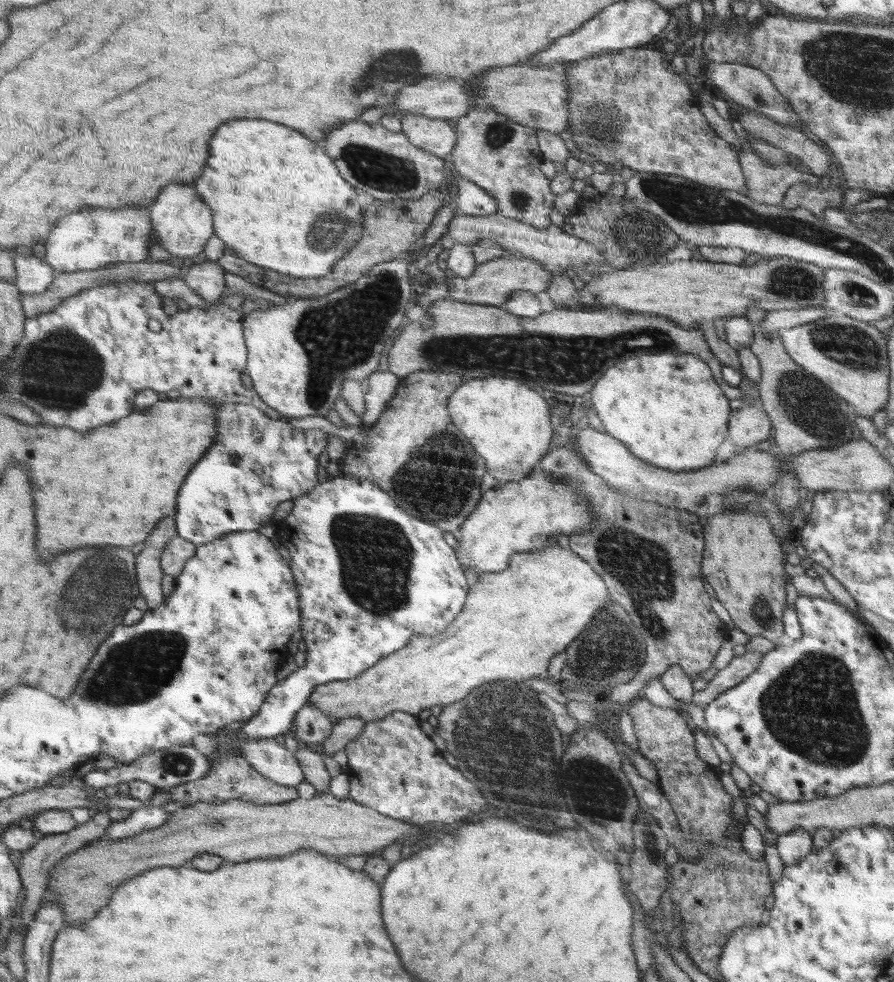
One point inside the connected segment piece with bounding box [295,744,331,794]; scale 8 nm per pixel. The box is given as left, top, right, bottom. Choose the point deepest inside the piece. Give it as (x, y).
(311, 762)

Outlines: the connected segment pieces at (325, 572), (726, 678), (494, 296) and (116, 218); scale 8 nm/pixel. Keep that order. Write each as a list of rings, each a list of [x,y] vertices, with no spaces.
[[[345,475],[332,480],[324,478],[321,484],[318,484],[307,495],[295,498],[293,503],[294,506],[290,514],[280,521],[281,531],[276,538],[283,549],[287,551],[287,557],[292,567],[292,576],[295,576],[296,579],[296,588],[300,589],[303,627],[298,638],[306,653],[306,663],[302,667],[297,667],[284,681],[276,683],[271,688],[270,694],[268,694],[263,706],[260,707],[258,714],[246,721],[244,726],[238,730],[237,737],[241,741],[247,741],[248,739],[272,739],[275,736],[289,733],[292,721],[295,720],[298,712],[307,705],[307,700],[316,687],[332,683],[335,680],[350,680],[362,675],[363,671],[374,667],[380,659],[384,659],[388,655],[392,655],[393,652],[400,651],[401,648],[407,646],[413,636],[438,636],[443,634],[451,626],[453,620],[461,614],[468,596],[468,584],[466,584],[464,572],[462,572],[462,568],[460,568],[460,564],[456,560],[457,554],[454,554],[454,550],[444,542],[442,530],[430,521],[414,517],[406,509],[400,508],[400,505],[395,503],[395,499],[390,494],[384,492],[383,489],[380,489],[380,486],[371,481]]]
[[[748,651],[740,656],[734,656],[730,663],[719,670],[714,677],[708,681],[706,688],[700,691],[694,691],[692,695],[692,704],[704,709],[719,694],[725,690],[736,686],[742,682],[749,674],[752,674],[759,667],[762,655],[756,651]]]
[[[516,256],[501,257],[477,265],[470,276],[449,275],[448,294],[456,302],[500,307],[515,291],[528,291],[536,295],[546,290],[551,276],[552,272],[546,270],[538,260]]]
[[[134,206],[124,210],[84,210],[80,216],[68,216],[60,222],[60,228],[52,232],[48,241],[45,260],[58,273],[73,273],[88,269],[99,269],[111,264],[148,261],[155,241],[155,224],[151,217],[151,206]]]

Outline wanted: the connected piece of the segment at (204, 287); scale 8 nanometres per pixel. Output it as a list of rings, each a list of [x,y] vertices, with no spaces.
[[[206,261],[199,265],[194,264],[186,281],[200,296],[214,304],[227,292],[227,271],[219,261]]]

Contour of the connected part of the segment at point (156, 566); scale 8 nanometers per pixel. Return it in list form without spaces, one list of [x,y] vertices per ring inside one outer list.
[[[177,516],[164,518],[157,530],[148,537],[145,549],[138,555],[139,584],[150,610],[162,607],[168,601],[162,588],[165,574],[163,556],[172,539],[178,535]]]

